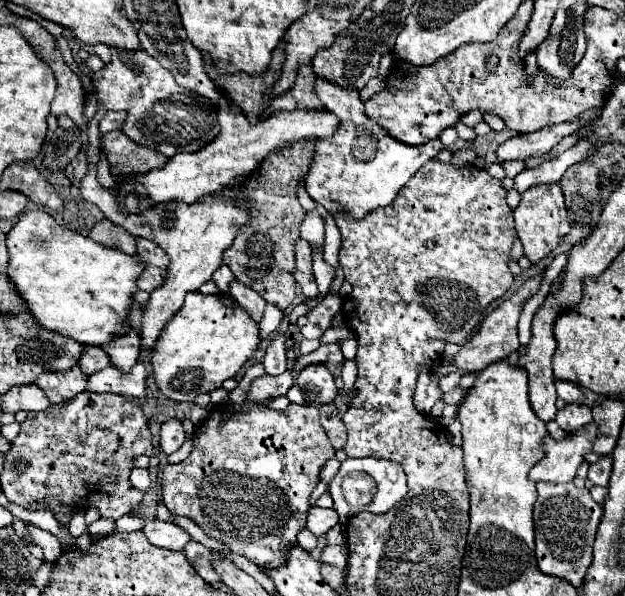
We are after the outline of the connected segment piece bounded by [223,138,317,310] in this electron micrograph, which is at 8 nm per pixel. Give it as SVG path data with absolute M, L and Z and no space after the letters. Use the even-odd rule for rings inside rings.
M317 138L299 140L297 144L291 144L289 148L283 148L281 152L271 152L271 156L265 158L259 164L259 168L251 172L251 176L247 176L249 180L245 182L245 194L253 202L251 222L239 228L233 246L227 248L223 254L223 262L231 268L235 278L247 288L255 288L255 292L259 292L267 304L275 304L279 310L285 310L287 306L291 306L297 294L297 282L293 278L293 268L295 268L293 256L295 256L295 240L299 238L299 226L301 226L301 220L305 218L305 210L301 208L297 200L297 186L307 176L309 160L313 160L313 152L315 152L315 142Z

